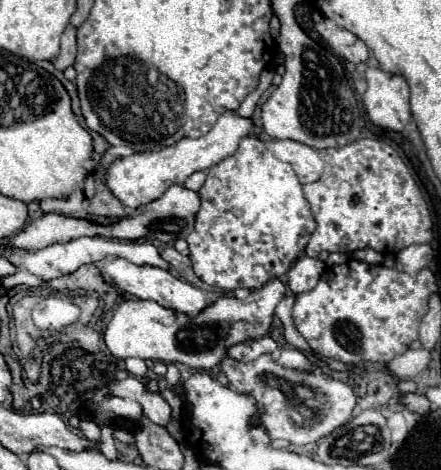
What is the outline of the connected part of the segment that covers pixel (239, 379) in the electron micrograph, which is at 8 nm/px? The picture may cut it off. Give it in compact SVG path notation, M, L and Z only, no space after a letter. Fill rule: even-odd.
M271 354L259 356L249 364L241 364L225 356L225 360L221 362L221 372L225 372L233 390L251 394L257 400L259 424L265 426L269 436L273 440L285 438L295 446L313 444L331 434L335 428L347 424L357 402L353 390L347 384L329 380L317 372L297 372L283 368L271 358ZM285 384L289 388L285 388Z

